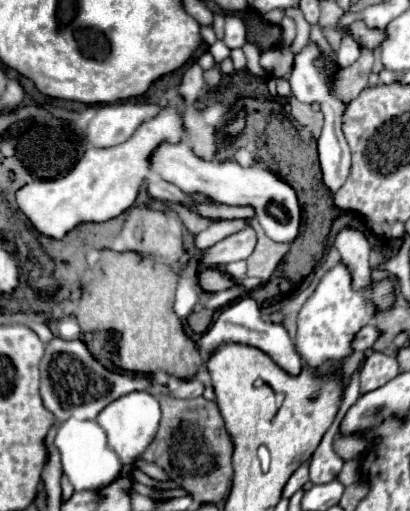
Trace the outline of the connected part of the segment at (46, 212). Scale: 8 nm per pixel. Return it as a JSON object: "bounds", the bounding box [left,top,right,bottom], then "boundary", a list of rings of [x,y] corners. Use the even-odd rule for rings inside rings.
{"bounds":[16,96,182,240],"boundary":[[[178,96],[168,100],[166,108],[154,120],[144,122],[124,144],[86,150],[78,164],[66,172],[66,176],[58,180],[32,180],[18,188],[16,196],[20,198],[22,212],[26,212],[26,218],[36,232],[54,240],[62,240],[78,224],[106,222],[128,210],[138,196],[140,184],[150,172],[152,150],[164,140],[178,142],[182,138],[182,116],[178,112],[180,102],[182,100]]]}

